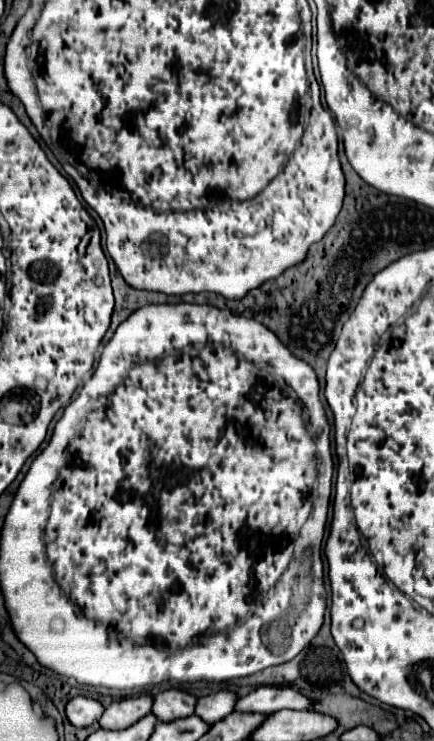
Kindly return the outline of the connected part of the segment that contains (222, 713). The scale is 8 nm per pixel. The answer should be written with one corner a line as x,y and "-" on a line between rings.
219,690
215,694
203,696
197,702
195,712
207,720
209,724
215,724
219,720
223,720
227,714
231,714
235,710
235,702
239,700
239,696
231,690

